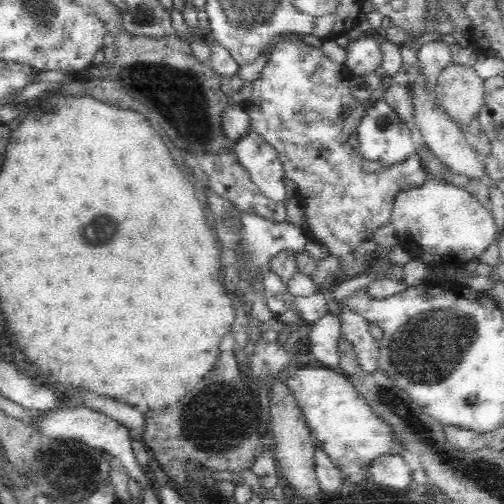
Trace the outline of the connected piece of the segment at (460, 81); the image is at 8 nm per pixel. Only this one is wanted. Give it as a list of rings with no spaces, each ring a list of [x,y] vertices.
[[[451,60],[450,64],[439,74],[437,85],[433,95],[437,106],[439,106],[450,120],[453,120],[461,129],[465,130],[479,116],[480,108],[484,104],[485,90],[484,79],[480,78],[474,67],[468,68],[461,64],[456,64]]]

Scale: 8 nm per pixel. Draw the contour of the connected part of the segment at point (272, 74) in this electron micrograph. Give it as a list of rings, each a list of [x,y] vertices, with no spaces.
[[[282,40],[268,56],[259,77],[251,82],[251,96],[242,103],[250,115],[252,129],[276,149],[284,167],[285,178],[290,179],[297,187],[295,197],[308,218],[308,225],[303,227],[304,230],[309,232],[312,240],[326,245],[330,255],[341,260],[341,270],[347,279],[374,269],[370,266],[369,257],[355,256],[355,250],[364,242],[372,240],[378,228],[390,224],[396,198],[402,192],[420,187],[428,180],[425,166],[417,153],[392,166],[379,166],[377,172],[362,170],[364,158],[347,140],[361,123],[369,103],[354,98],[350,90],[353,75],[346,64],[330,59],[324,55],[322,49],[307,45],[302,40]]]

